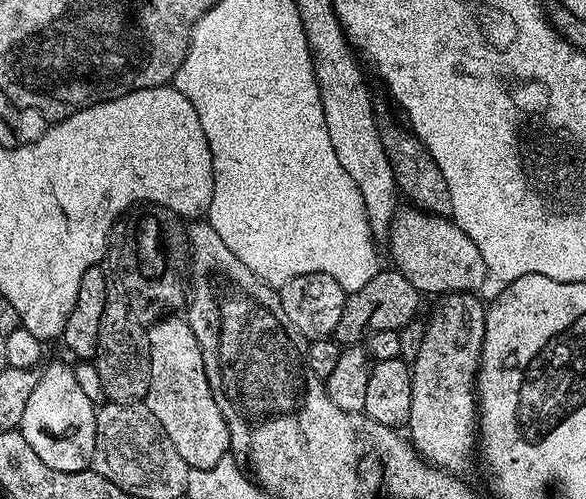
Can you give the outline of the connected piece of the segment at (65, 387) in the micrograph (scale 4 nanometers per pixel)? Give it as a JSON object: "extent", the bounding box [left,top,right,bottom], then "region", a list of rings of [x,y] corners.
{"extent":[20,361,96,472],"region":[[[54,361],[39,372],[38,382],[24,406],[20,433],[40,459],[56,471],[76,472],[91,468],[96,447],[96,407],[76,383],[73,368]]]}

